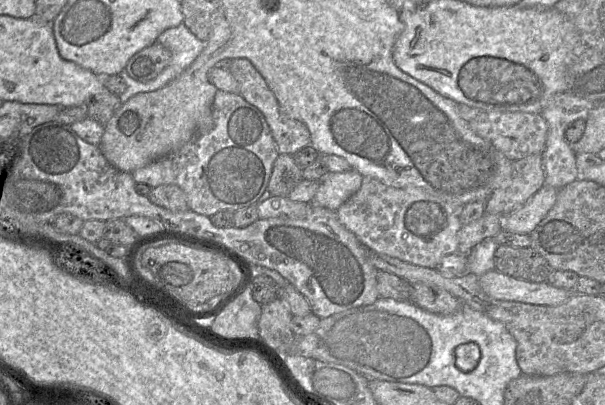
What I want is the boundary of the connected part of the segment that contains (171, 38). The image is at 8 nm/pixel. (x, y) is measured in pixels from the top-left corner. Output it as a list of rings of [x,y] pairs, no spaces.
[[[184,23],[165,30],[157,42],[171,52],[169,65],[155,79],[147,82],[139,82],[123,70],[119,74],[126,84],[125,92],[119,96],[122,104],[139,93],[153,92],[172,82],[192,65],[206,46],[206,41],[198,39]]]

